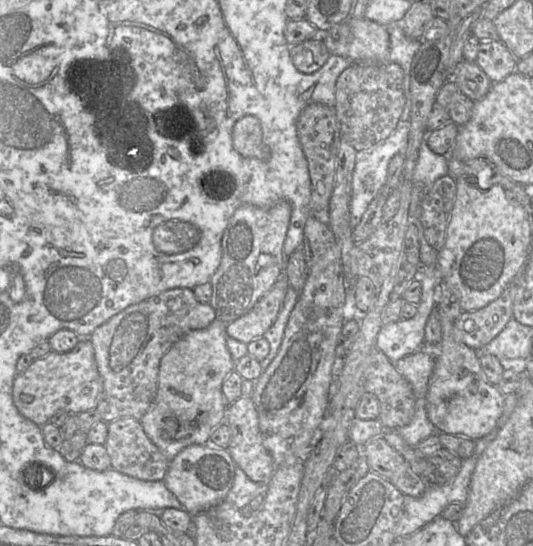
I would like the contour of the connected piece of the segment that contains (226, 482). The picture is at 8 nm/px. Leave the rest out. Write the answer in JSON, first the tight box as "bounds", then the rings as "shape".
{"bounds":[163,443,234,517],"shape":[[[210,443],[193,444],[181,450],[169,461],[163,482],[193,517],[226,498],[234,482],[234,464],[225,449],[211,446]]]}

